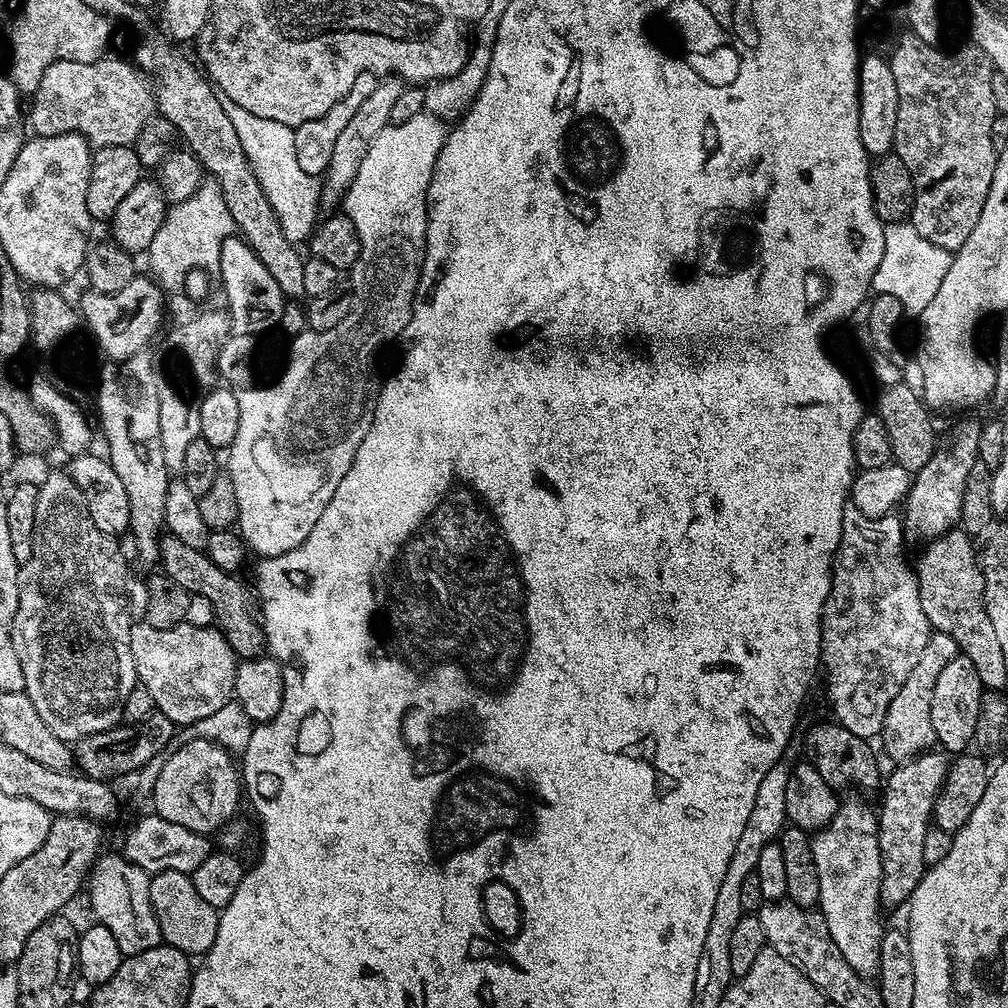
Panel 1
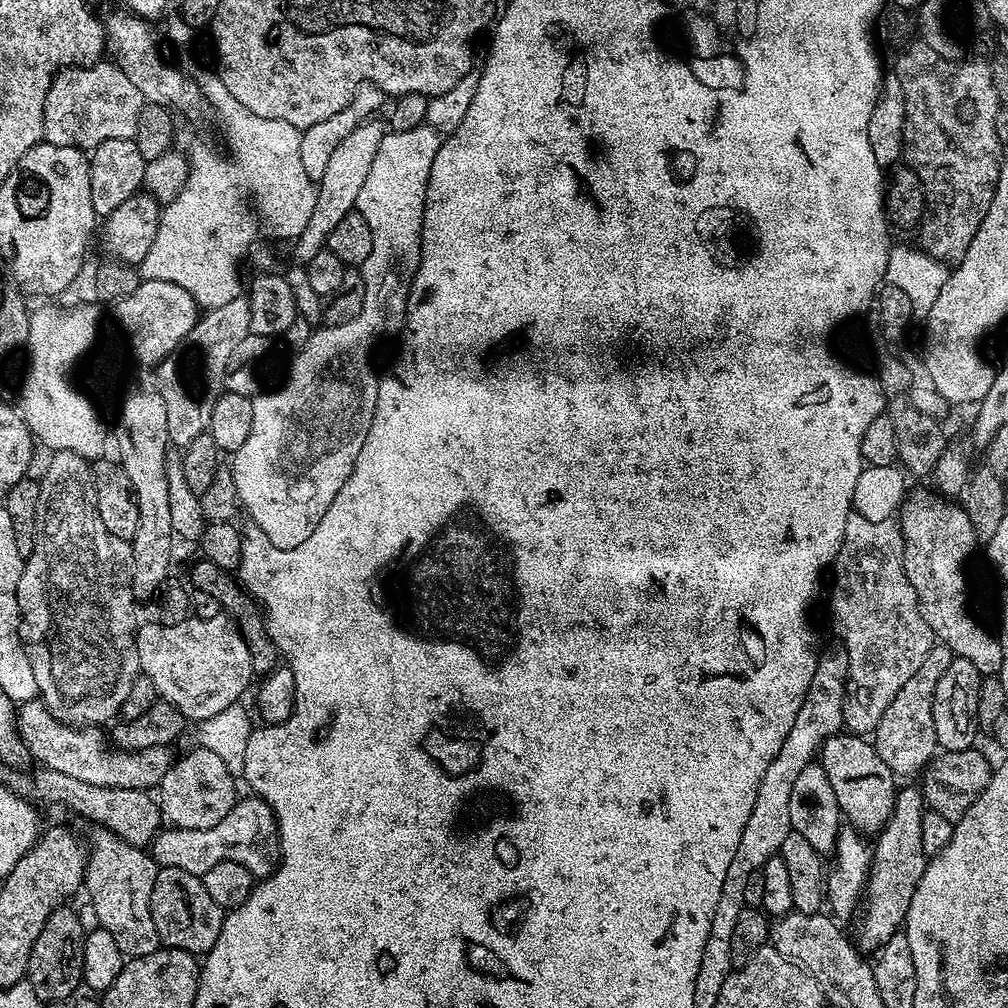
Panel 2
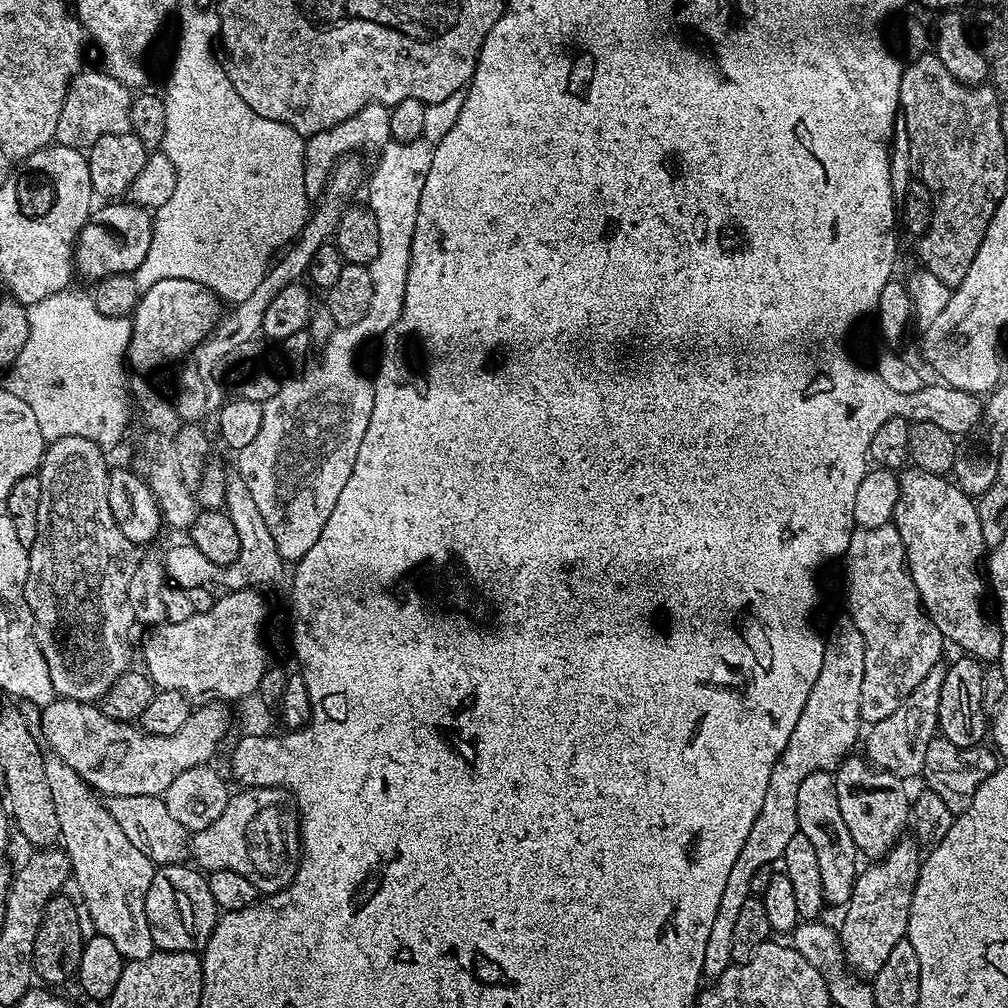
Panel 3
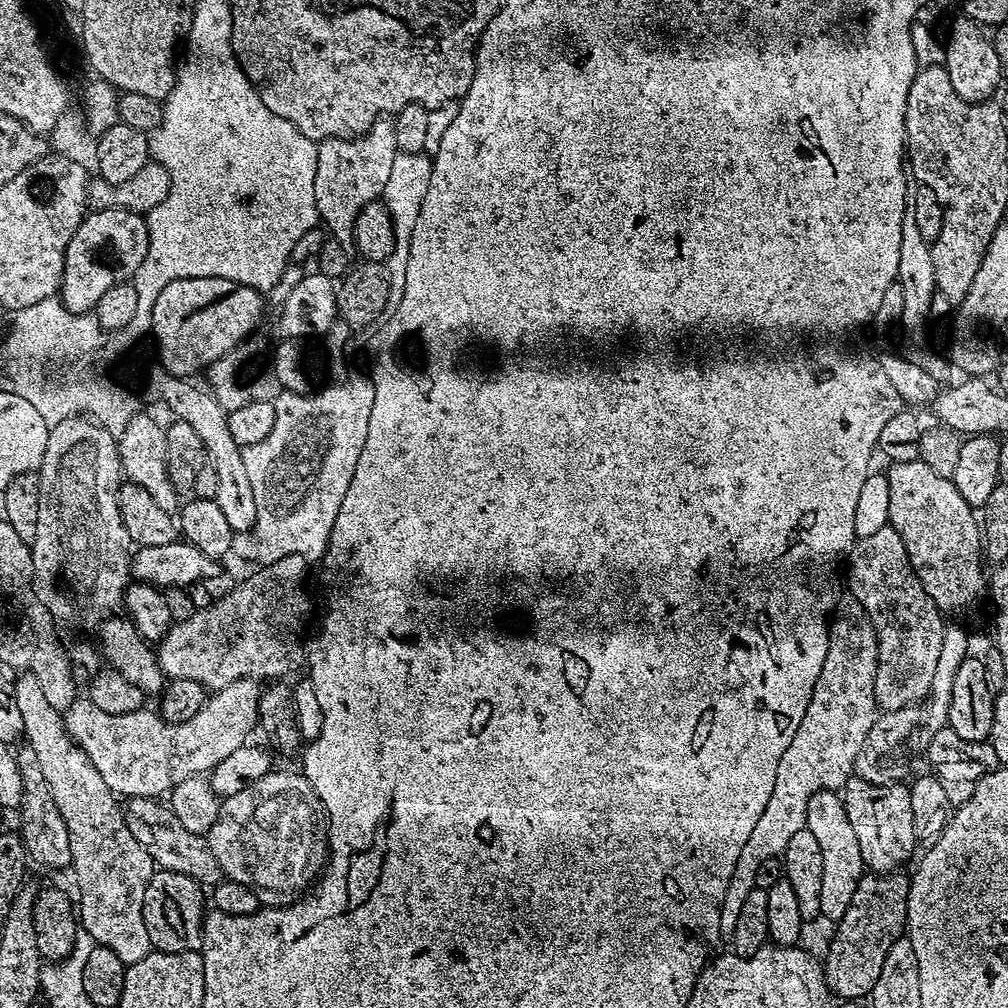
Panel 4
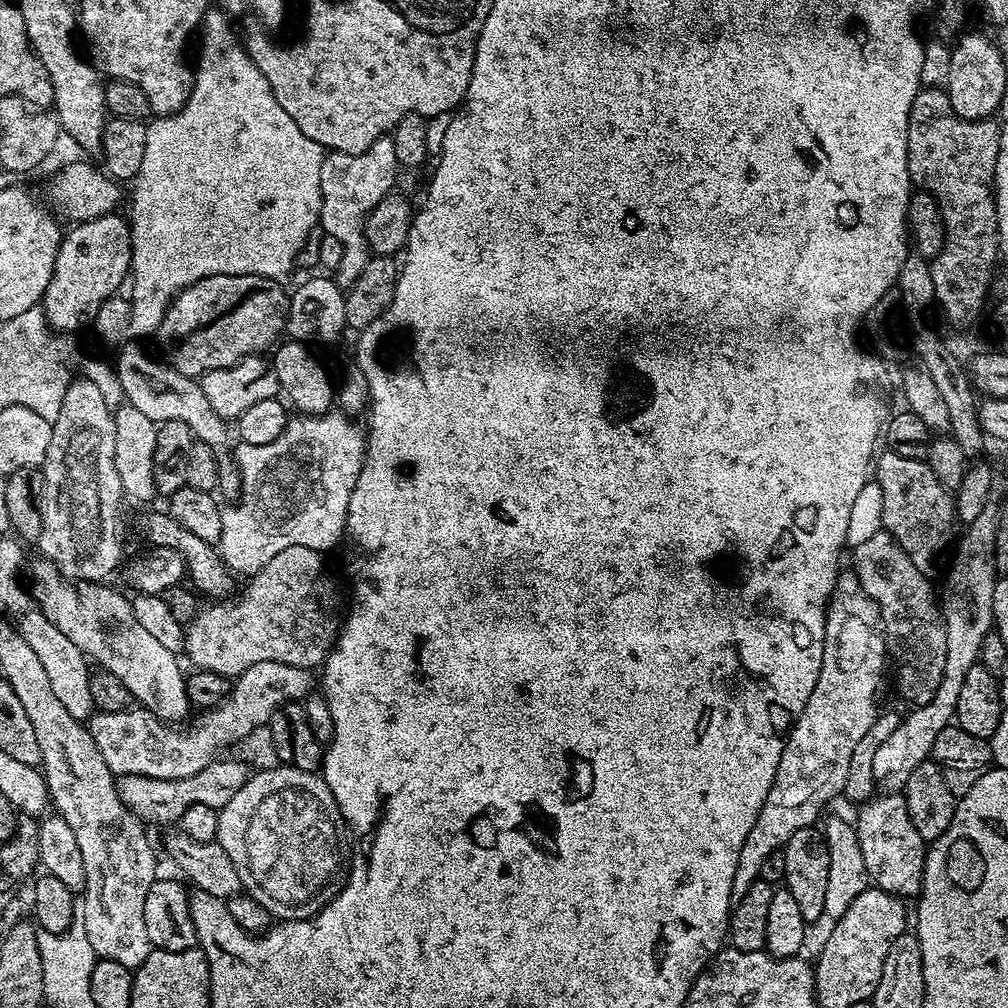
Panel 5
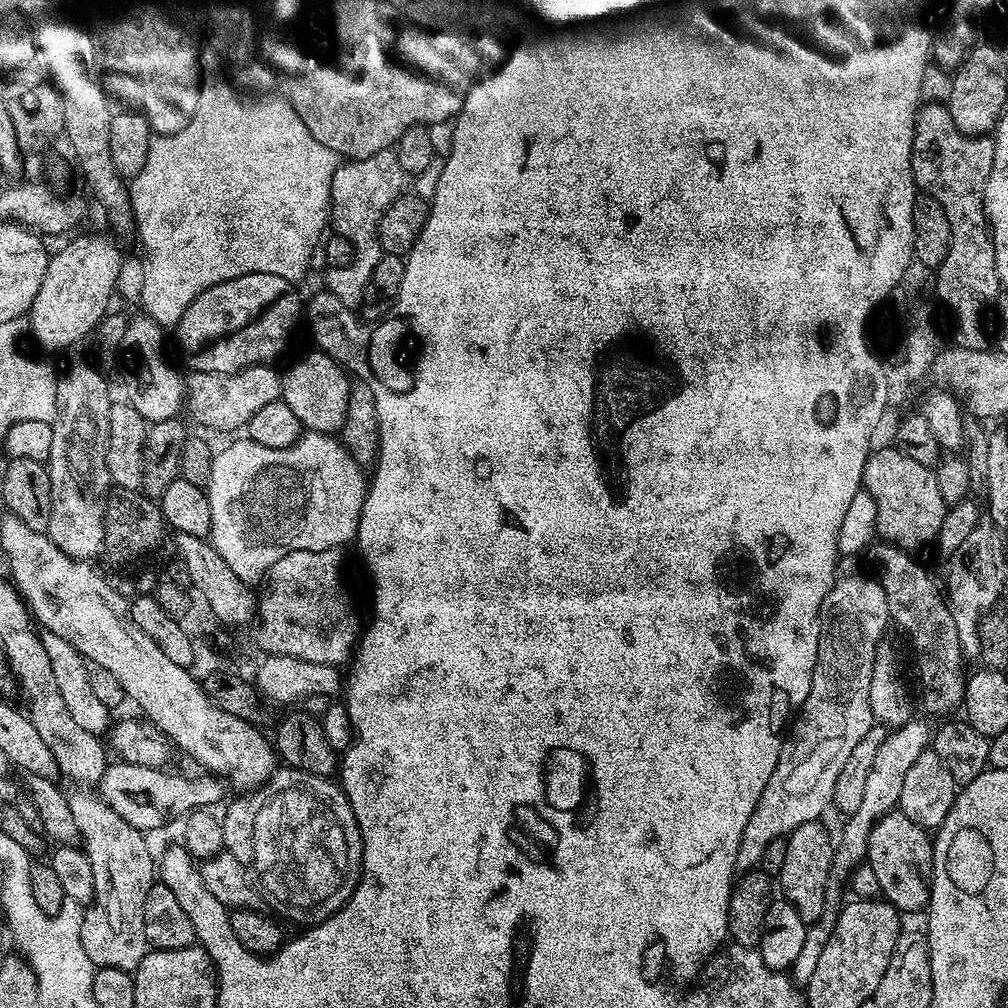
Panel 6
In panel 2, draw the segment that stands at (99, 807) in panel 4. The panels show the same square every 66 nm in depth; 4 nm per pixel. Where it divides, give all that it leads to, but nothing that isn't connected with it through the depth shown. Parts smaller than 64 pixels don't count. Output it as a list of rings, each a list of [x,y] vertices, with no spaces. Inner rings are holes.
[[[99,826],[92,829],[92,848],[90,844],[86,852],[83,887],[86,892],[88,888],[92,899],[95,923],[118,942],[118,950],[122,950],[125,957],[154,954],[161,942],[150,914],[150,894],[154,890],[158,865],[143,847],[128,844],[111,829]]]

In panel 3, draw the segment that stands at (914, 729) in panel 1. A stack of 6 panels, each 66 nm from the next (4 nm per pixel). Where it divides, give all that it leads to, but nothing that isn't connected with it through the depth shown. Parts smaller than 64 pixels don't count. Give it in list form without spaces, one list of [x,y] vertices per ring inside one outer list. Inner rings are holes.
[[[943,663],[930,666],[930,674],[914,686],[912,693],[905,698],[902,706],[890,714],[890,718],[882,718],[882,722],[871,725],[867,729],[863,741],[863,755],[869,764],[901,778],[908,776],[919,777],[926,762],[926,746],[937,739],[940,723],[938,722],[938,702],[942,694],[942,682],[946,682],[946,667]],[[868,736],[868,741],[867,740]],[[908,775],[908,776],[907,776]]]

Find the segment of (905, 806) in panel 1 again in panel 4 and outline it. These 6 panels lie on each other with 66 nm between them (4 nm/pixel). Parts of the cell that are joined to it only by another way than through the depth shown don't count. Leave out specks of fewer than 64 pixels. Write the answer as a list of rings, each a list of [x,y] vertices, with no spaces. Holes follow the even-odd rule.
[[[864,874],[850,898],[848,909],[840,920],[835,921],[836,933],[828,944],[828,957],[822,960],[824,980],[833,997],[844,1000],[856,1000],[859,996],[867,997],[874,990],[874,982],[878,982],[878,974],[882,974],[882,962],[886,962],[886,954],[890,954],[890,946],[905,935],[908,927],[908,881],[904,874]]]

